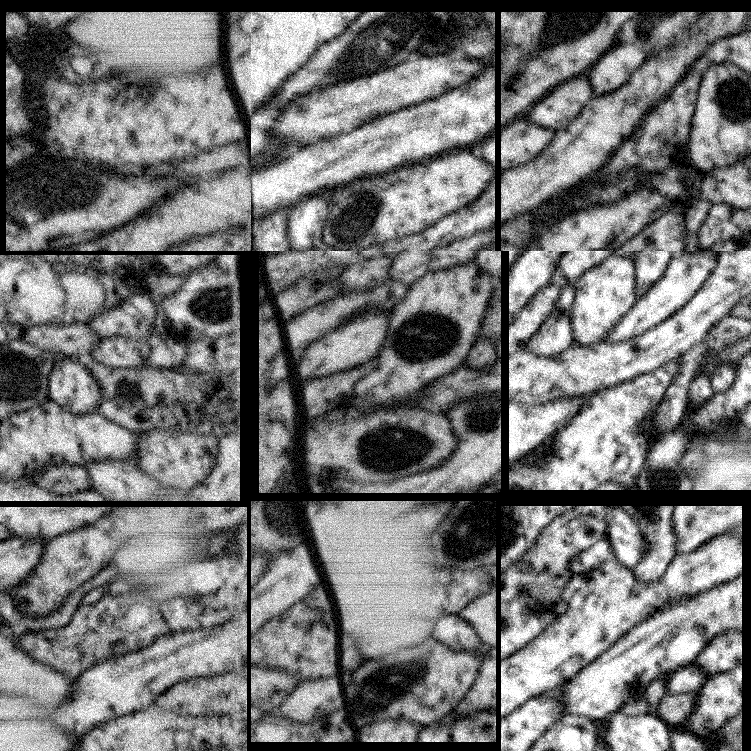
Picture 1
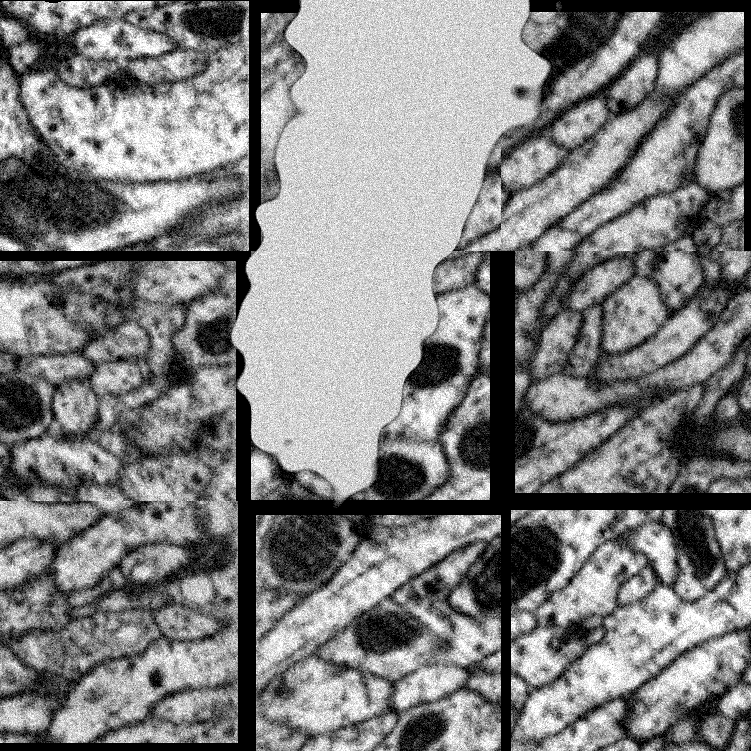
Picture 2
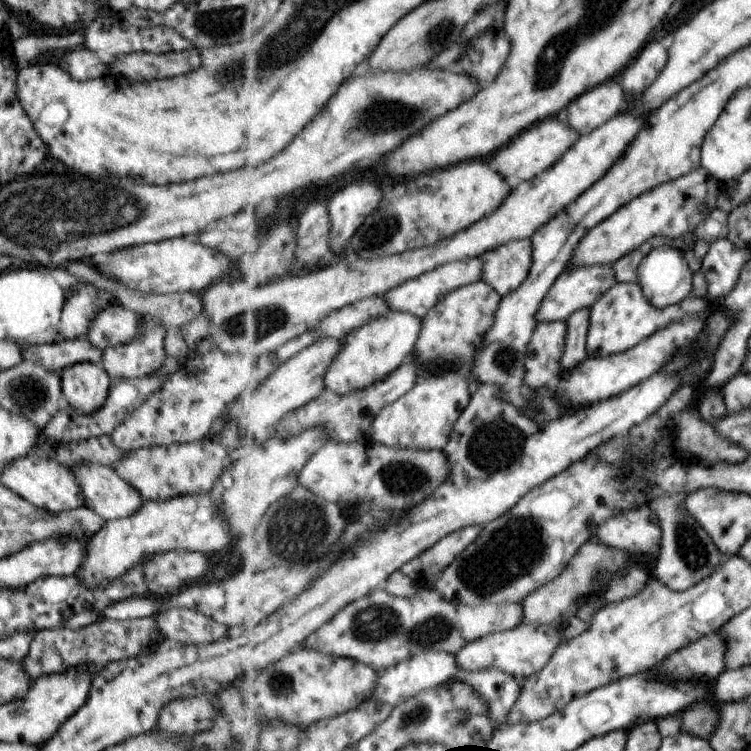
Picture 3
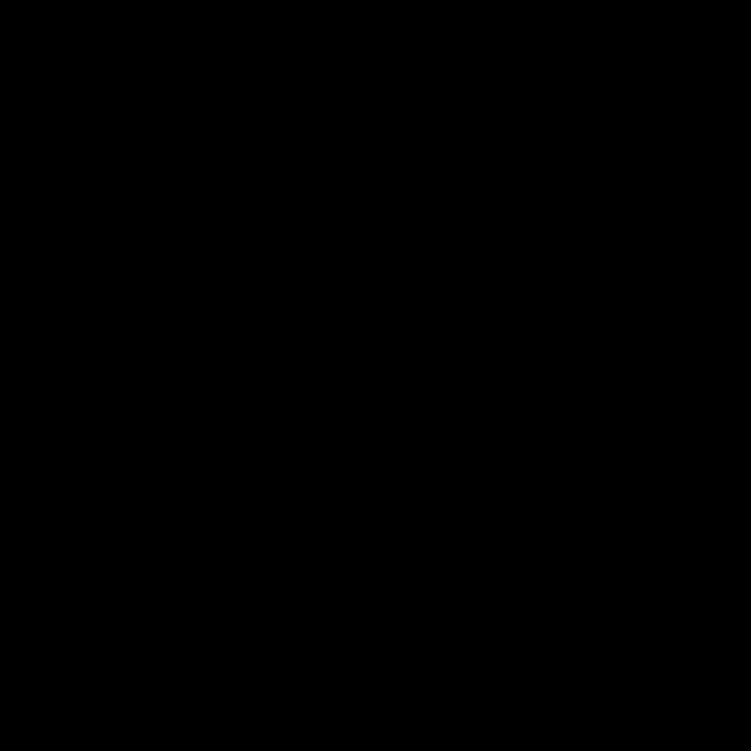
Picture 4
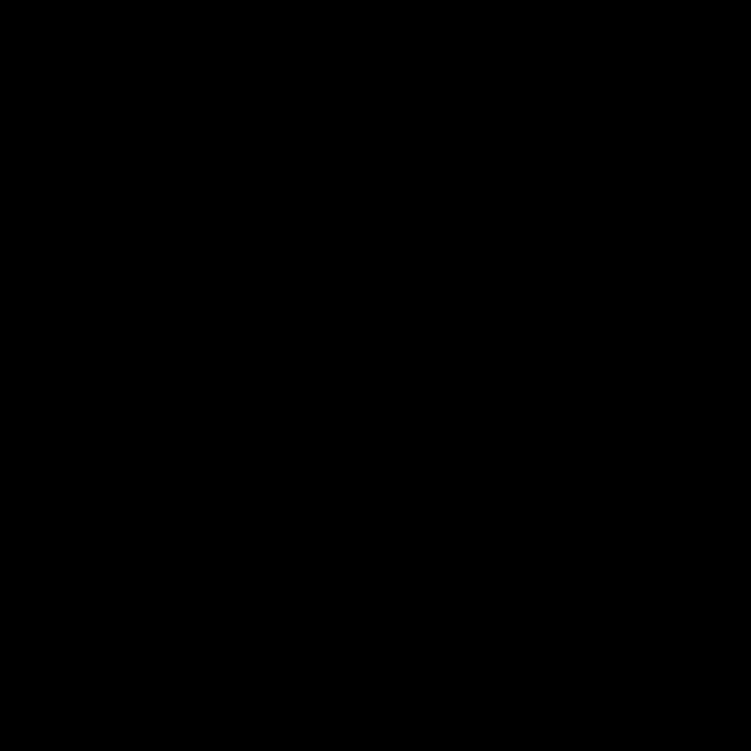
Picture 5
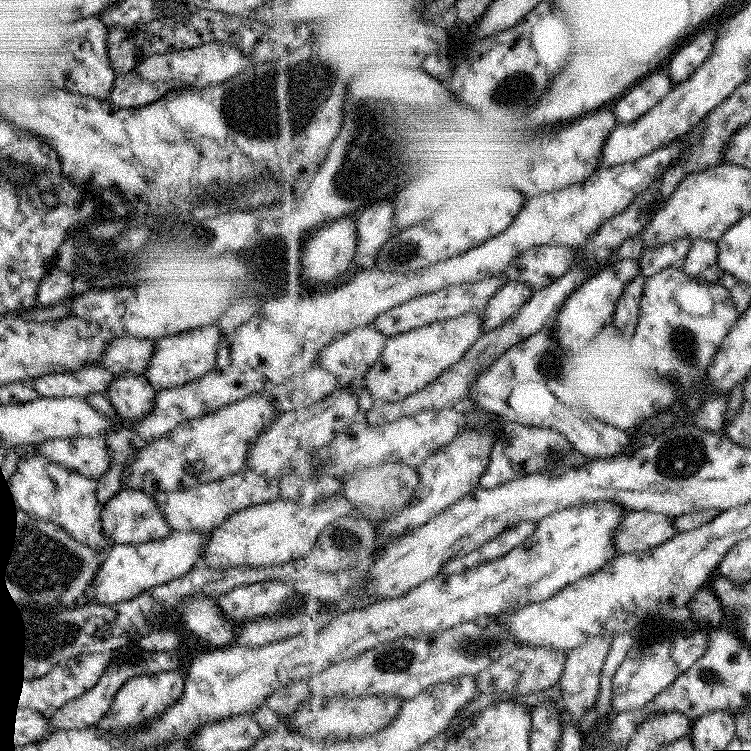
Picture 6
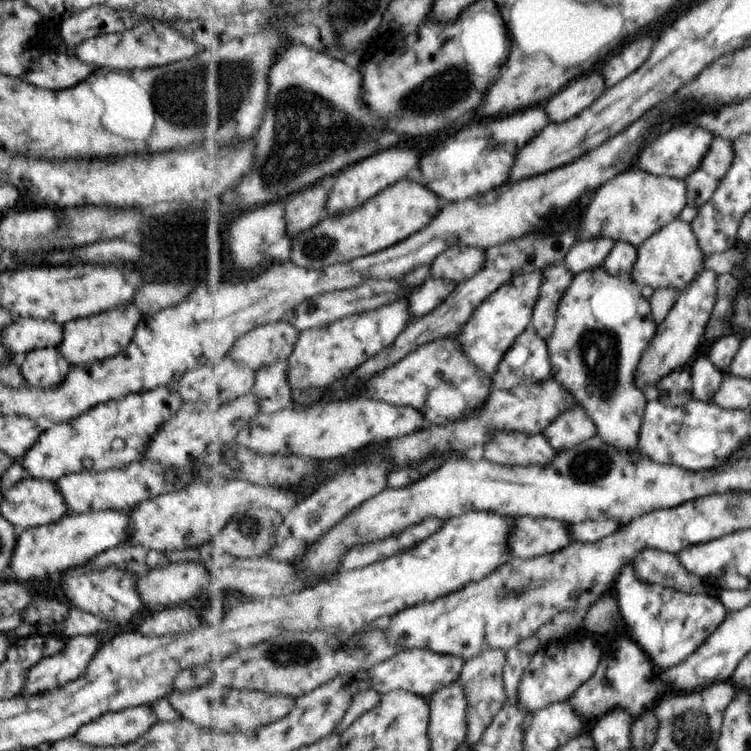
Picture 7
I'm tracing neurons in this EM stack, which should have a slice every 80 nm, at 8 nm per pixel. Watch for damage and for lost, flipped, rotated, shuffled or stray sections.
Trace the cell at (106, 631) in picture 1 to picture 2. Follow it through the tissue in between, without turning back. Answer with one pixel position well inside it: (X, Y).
(84, 642)

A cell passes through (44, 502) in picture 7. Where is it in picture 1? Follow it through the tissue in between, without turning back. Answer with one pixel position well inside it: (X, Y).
(121, 482)

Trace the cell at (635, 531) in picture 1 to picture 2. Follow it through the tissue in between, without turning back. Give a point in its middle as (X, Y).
(658, 542)

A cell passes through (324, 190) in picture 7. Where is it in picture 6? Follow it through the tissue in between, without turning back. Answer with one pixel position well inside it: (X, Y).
(376, 227)

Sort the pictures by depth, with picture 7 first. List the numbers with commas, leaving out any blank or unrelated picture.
7, 6, 3, 2, 1

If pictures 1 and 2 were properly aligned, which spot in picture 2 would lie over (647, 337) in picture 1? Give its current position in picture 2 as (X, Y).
(674, 363)

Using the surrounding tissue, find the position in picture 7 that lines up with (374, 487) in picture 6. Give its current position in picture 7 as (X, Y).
(285, 480)

